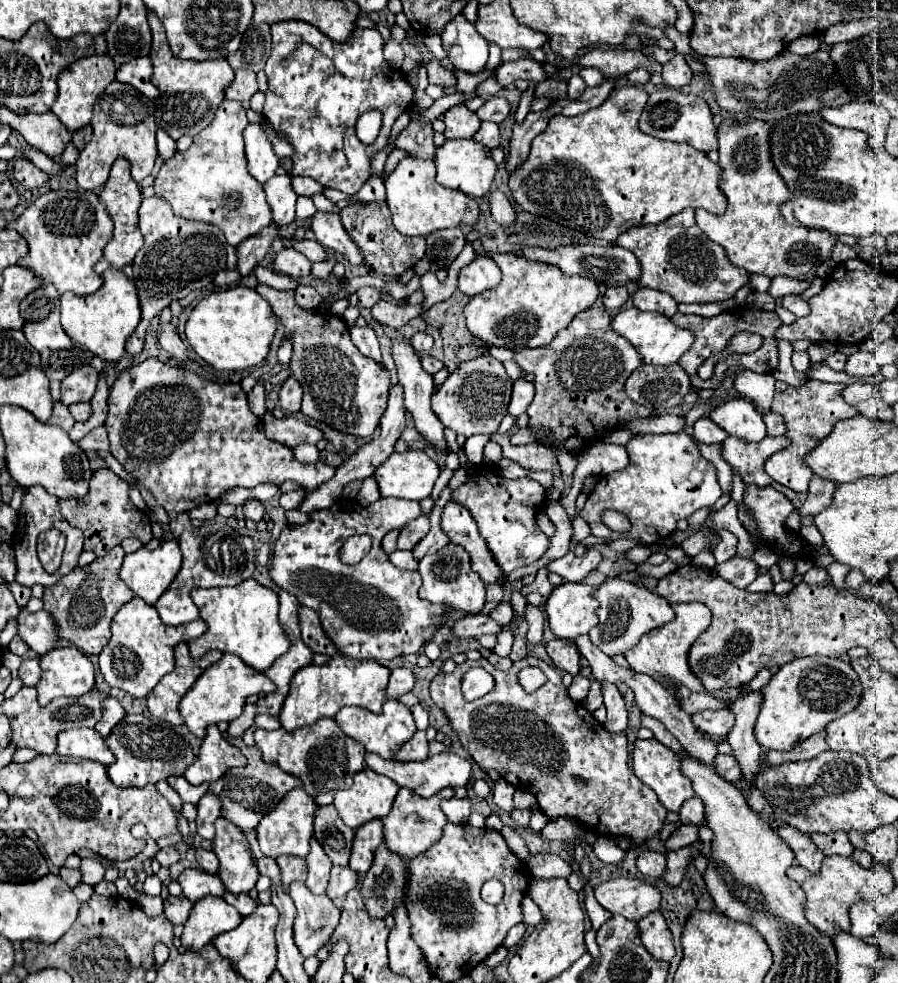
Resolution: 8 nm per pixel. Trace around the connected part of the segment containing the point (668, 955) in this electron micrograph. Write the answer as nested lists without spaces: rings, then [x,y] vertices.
[[[649,912],[643,920],[637,922],[637,926],[639,926],[641,942],[645,944],[645,948],[655,958],[671,962],[675,956],[675,948],[673,948],[671,932],[667,930],[663,914],[661,912]]]

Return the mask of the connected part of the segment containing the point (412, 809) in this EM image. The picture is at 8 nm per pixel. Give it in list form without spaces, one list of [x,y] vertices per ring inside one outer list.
[[[401,788],[391,812],[383,818],[383,834],[385,834],[385,844],[391,848],[391,852],[395,852],[397,856],[401,856],[405,862],[427,852],[441,836],[443,826],[447,824],[447,816],[441,810],[441,802],[443,800],[451,800],[453,798],[453,790],[451,788],[443,788],[441,792],[437,792],[431,798],[421,798],[415,792]]]

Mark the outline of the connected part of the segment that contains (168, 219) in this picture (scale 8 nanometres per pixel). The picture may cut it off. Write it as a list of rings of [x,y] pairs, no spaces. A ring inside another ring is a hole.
[[[143,198],[139,208],[139,228],[145,244],[133,260],[133,282],[141,304],[141,322],[133,336],[127,338],[125,350],[137,356],[145,344],[145,330],[153,316],[159,316],[171,302],[185,298],[193,290],[201,290],[213,282],[215,274],[227,264],[227,240],[223,232],[211,224],[191,222],[175,216],[171,206],[159,198]]]

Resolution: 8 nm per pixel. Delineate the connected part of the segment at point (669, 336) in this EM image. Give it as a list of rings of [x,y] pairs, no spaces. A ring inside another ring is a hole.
[[[627,308],[617,312],[611,318],[611,328],[627,338],[635,350],[641,354],[643,364],[655,364],[655,366],[671,366],[675,364],[683,352],[689,350],[689,346],[693,344],[693,334],[689,330],[683,330],[679,326],[675,326],[669,318],[657,314],[657,312],[641,312],[637,308]]]

